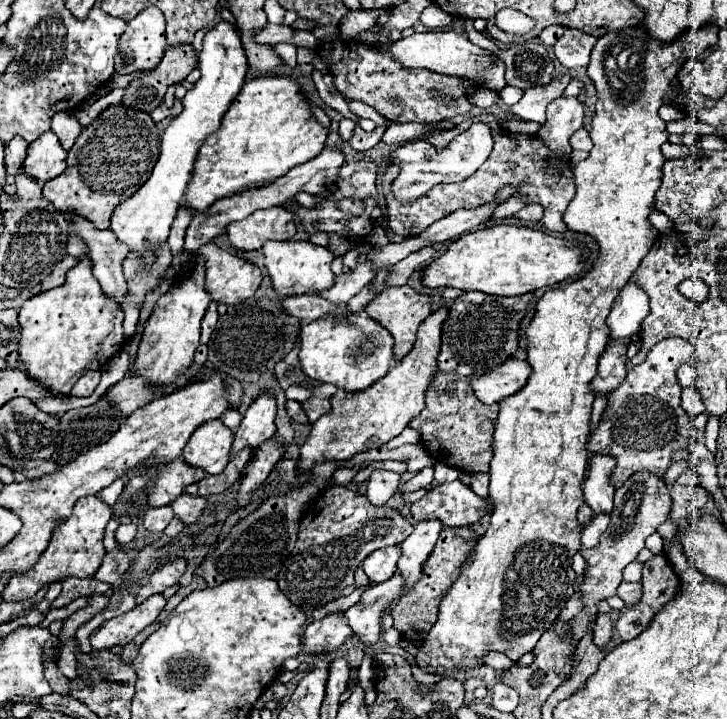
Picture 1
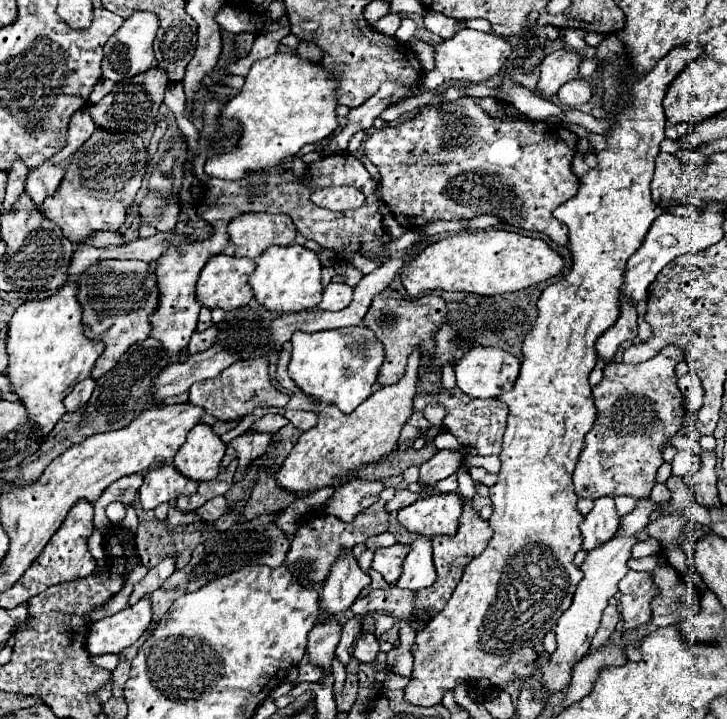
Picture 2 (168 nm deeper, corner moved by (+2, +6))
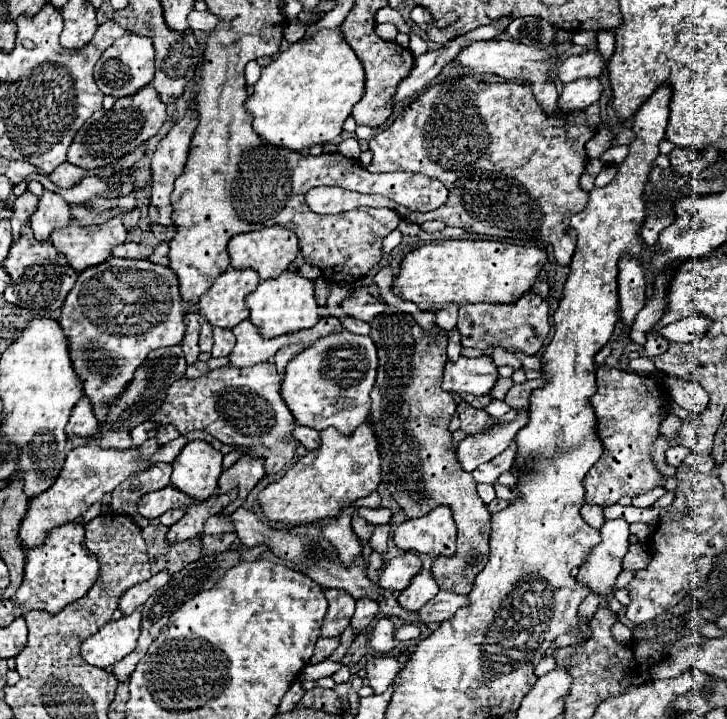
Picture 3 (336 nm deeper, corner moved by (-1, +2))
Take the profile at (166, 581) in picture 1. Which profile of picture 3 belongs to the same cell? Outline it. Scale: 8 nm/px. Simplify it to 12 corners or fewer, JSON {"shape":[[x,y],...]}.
{"shape":[[167,572],[125,590],[119,610],[133,614],[155,590],[167,584]]}

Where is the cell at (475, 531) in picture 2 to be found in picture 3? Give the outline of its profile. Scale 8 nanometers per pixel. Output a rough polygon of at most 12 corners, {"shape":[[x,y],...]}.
{"shape":[[377,316],[369,422],[409,518],[449,504],[440,589],[469,594],[489,510],[457,458],[443,330]]}

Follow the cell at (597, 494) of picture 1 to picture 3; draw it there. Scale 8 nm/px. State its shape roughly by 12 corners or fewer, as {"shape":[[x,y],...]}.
{"shape":[[605,520],[577,582],[609,596],[623,570],[629,524]]}

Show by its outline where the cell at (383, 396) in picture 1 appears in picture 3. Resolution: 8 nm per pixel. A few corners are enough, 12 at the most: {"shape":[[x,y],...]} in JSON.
{"shape":[[371,424],[321,448],[259,492],[271,522],[335,518],[377,490]]}

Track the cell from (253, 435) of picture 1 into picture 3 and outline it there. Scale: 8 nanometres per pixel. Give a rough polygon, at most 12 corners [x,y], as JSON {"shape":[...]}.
{"shape":[[239,458],[223,470],[219,494],[239,494],[223,516],[233,514],[265,476],[263,460]]}

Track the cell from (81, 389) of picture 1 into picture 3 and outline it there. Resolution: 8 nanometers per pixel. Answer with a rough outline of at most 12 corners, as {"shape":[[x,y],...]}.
{"shape":[[83,396],[69,418],[65,434],[89,438],[99,432],[99,422]]}

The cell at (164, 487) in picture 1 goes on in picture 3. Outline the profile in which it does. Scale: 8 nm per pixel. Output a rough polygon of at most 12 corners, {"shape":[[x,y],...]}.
{"shape":[[161,488],[143,496],[137,512],[155,520],[167,510],[185,508],[195,500],[177,488]]}

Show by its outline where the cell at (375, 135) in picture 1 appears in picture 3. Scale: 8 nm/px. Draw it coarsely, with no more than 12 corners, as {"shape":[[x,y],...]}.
{"shape":[[355,138],[343,140],[339,152],[347,158],[359,158],[361,148]]}

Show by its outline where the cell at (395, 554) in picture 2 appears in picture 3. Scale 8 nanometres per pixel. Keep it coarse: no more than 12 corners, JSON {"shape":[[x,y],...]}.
{"shape":[[411,552],[391,558],[381,568],[379,586],[401,592],[421,570]]}

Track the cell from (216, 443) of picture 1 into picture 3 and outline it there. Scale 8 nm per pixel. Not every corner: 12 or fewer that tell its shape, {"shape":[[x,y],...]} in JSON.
{"shape":[[189,442],[171,486],[195,500],[217,490],[223,454]]}

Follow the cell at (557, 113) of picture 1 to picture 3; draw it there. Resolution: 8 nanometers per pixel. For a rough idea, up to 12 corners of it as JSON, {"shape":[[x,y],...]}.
{"shape":[[599,78],[569,82],[559,110],[579,112],[601,96]]}

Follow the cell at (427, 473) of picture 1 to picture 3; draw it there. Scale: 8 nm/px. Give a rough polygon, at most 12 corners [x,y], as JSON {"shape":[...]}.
{"shape":[[527,408],[513,422],[467,436],[457,446],[465,472],[501,454],[529,422]]}

